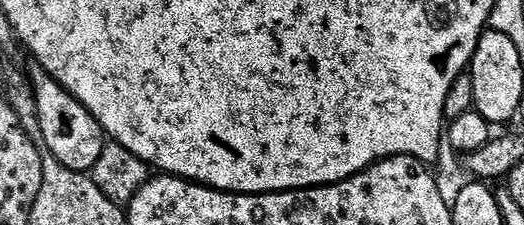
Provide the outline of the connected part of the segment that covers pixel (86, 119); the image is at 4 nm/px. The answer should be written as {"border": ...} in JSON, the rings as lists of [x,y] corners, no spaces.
{"border":[[[59,83],[51,87],[47,95],[33,95],[33,105],[39,118],[39,131],[43,134],[41,143],[49,154],[74,171],[87,173],[94,169],[103,152],[105,136],[103,126],[91,116],[89,109],[85,109],[85,105],[81,105],[81,101],[74,99]]]}

